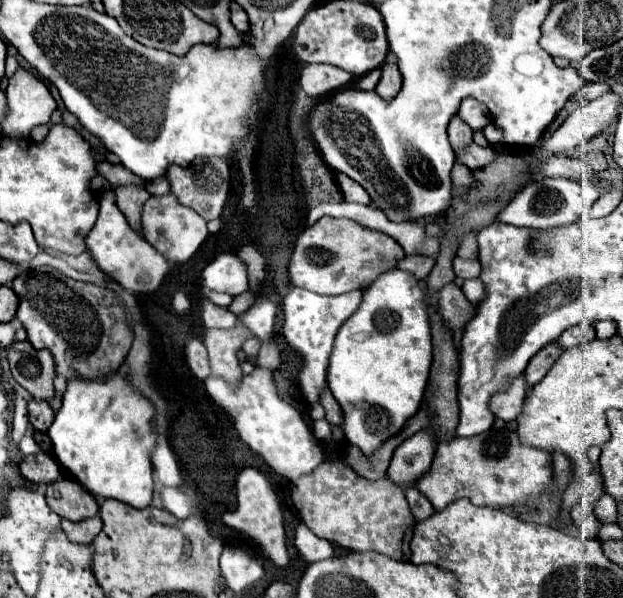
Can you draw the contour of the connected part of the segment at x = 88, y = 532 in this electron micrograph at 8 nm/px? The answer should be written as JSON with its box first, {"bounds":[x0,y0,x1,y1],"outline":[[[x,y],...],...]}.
{"bounds":[61,516,103,544],"outline":[[[99,516],[81,520],[81,522],[61,520],[61,528],[63,528],[63,532],[67,534],[67,538],[69,538],[71,542],[77,542],[77,544],[91,544],[93,538],[101,532],[103,520],[101,520]]]}

